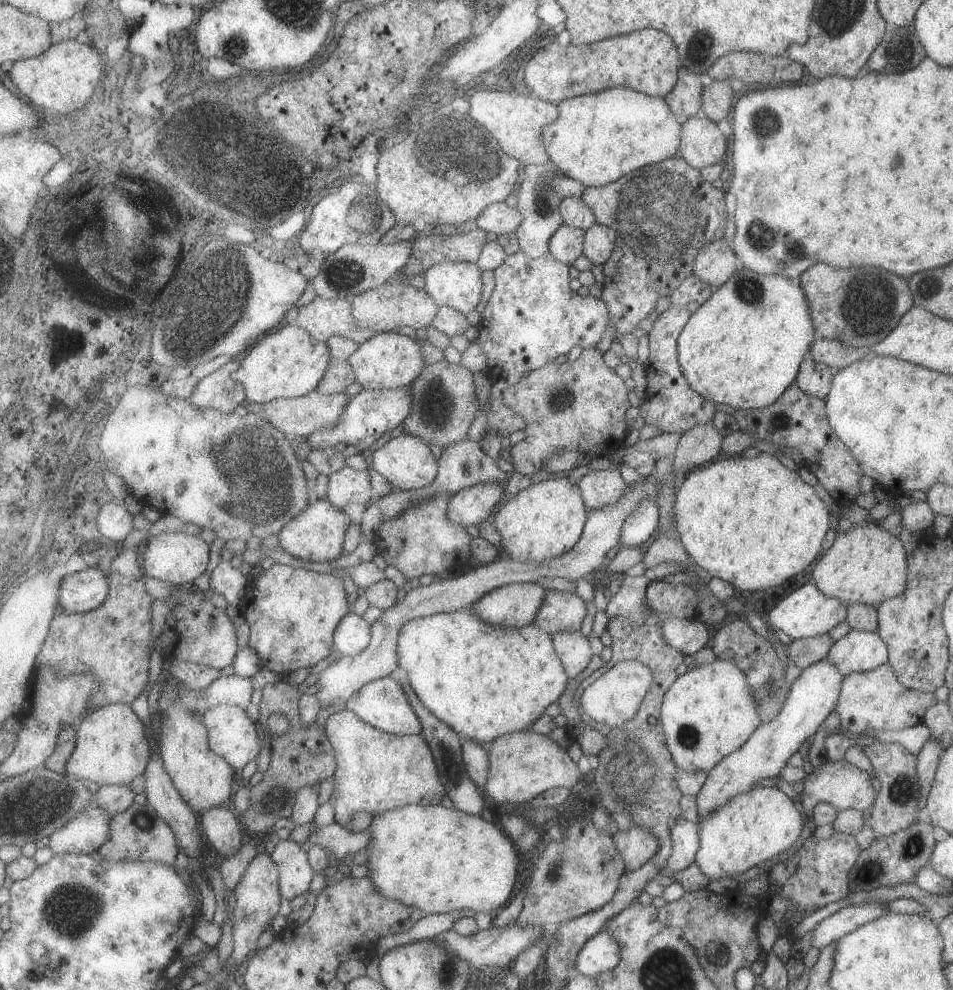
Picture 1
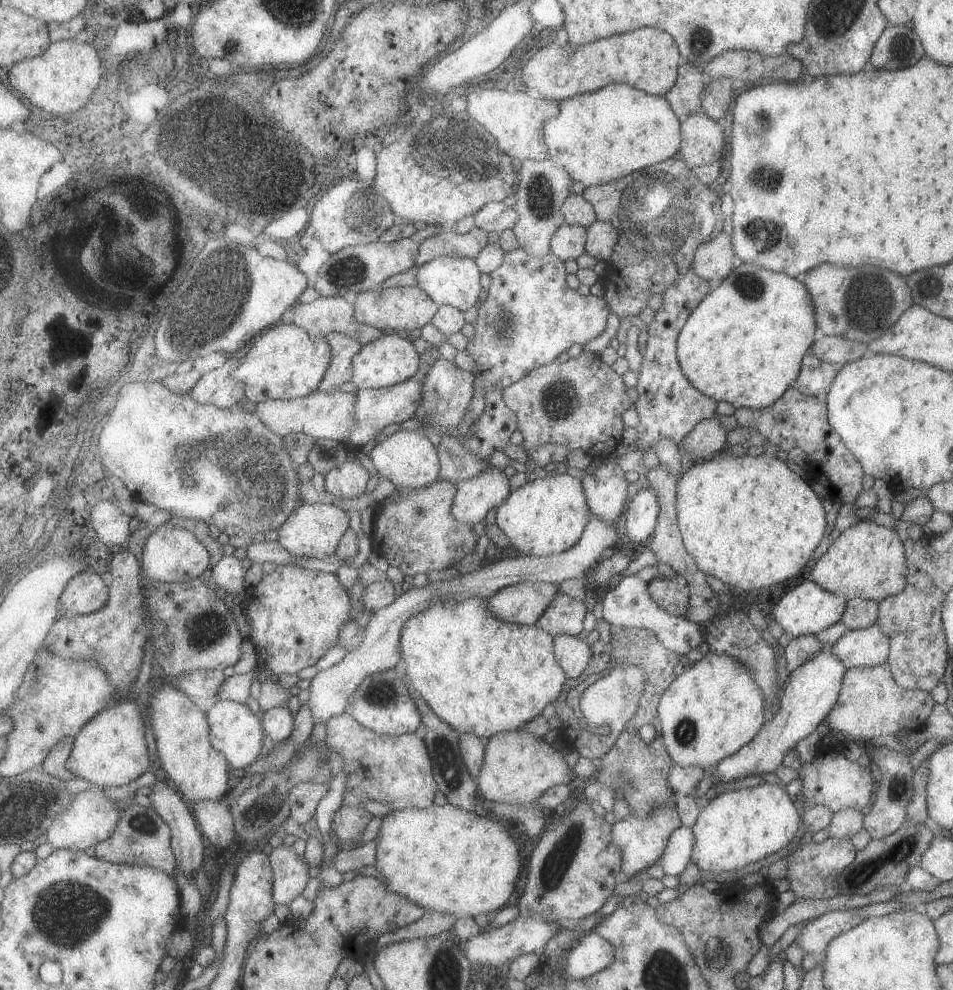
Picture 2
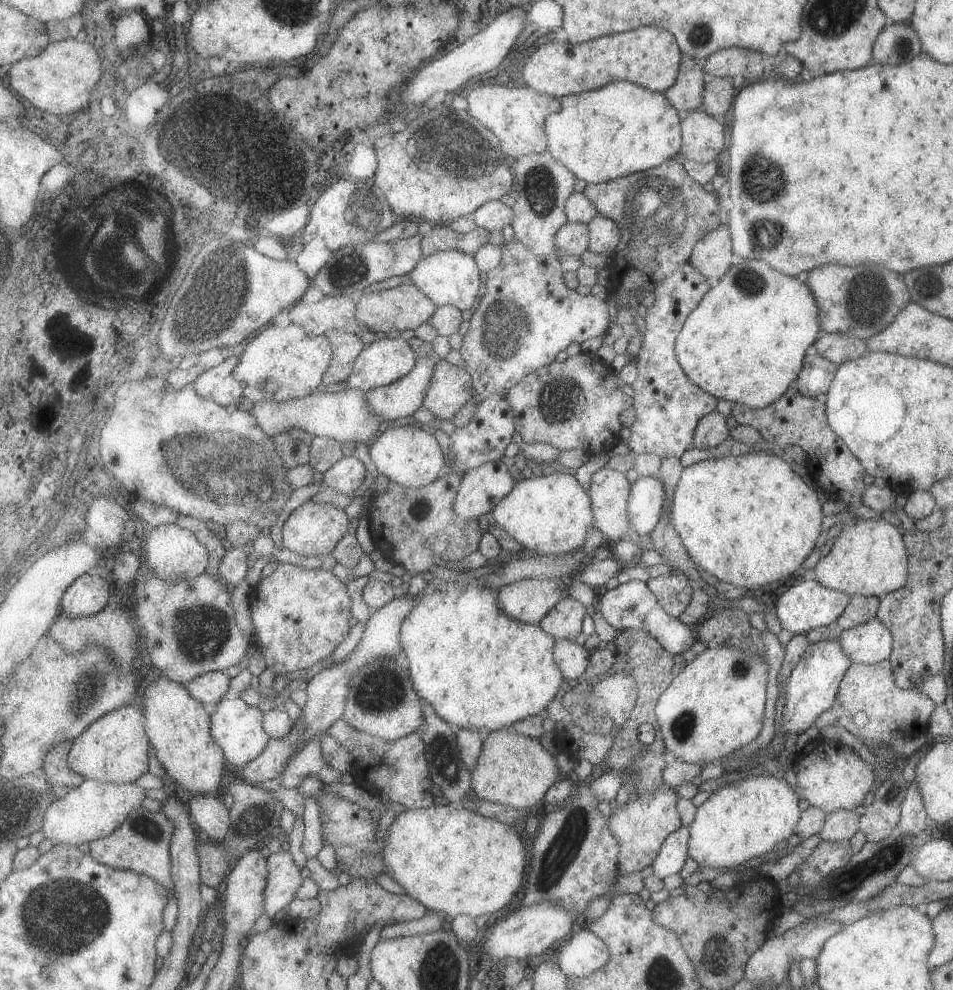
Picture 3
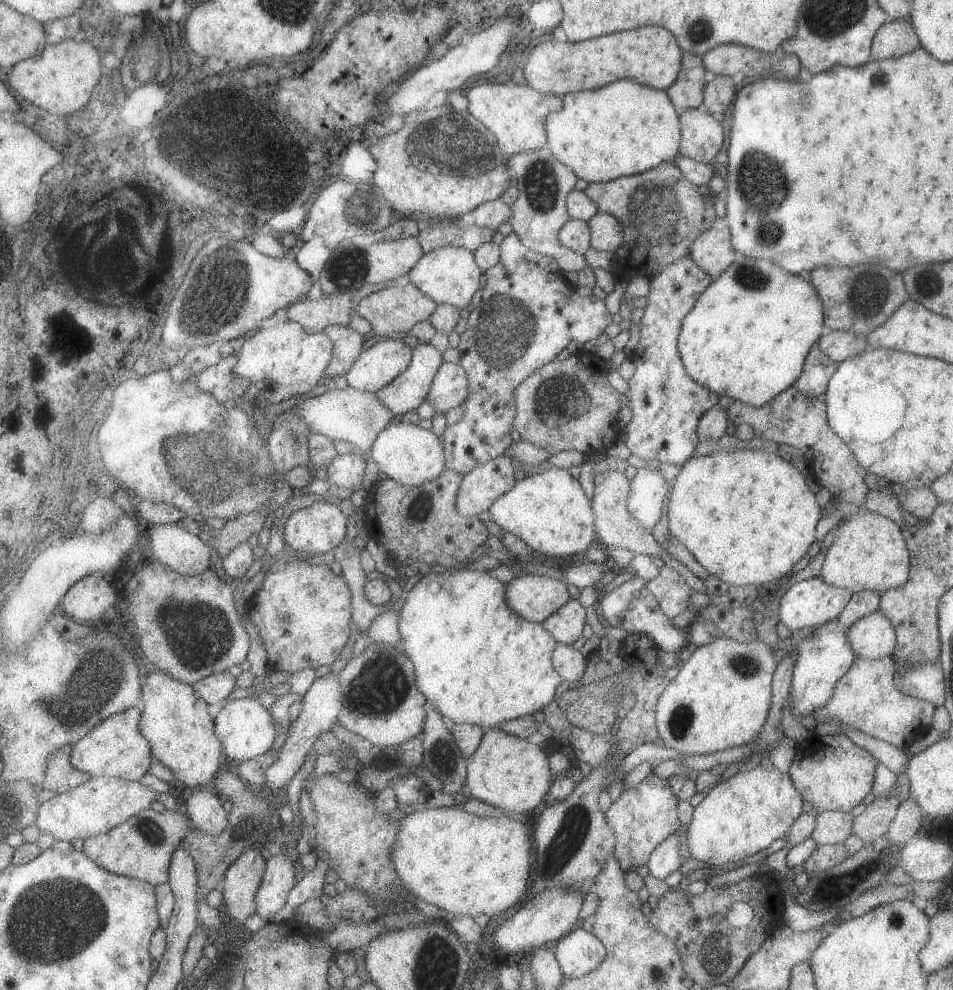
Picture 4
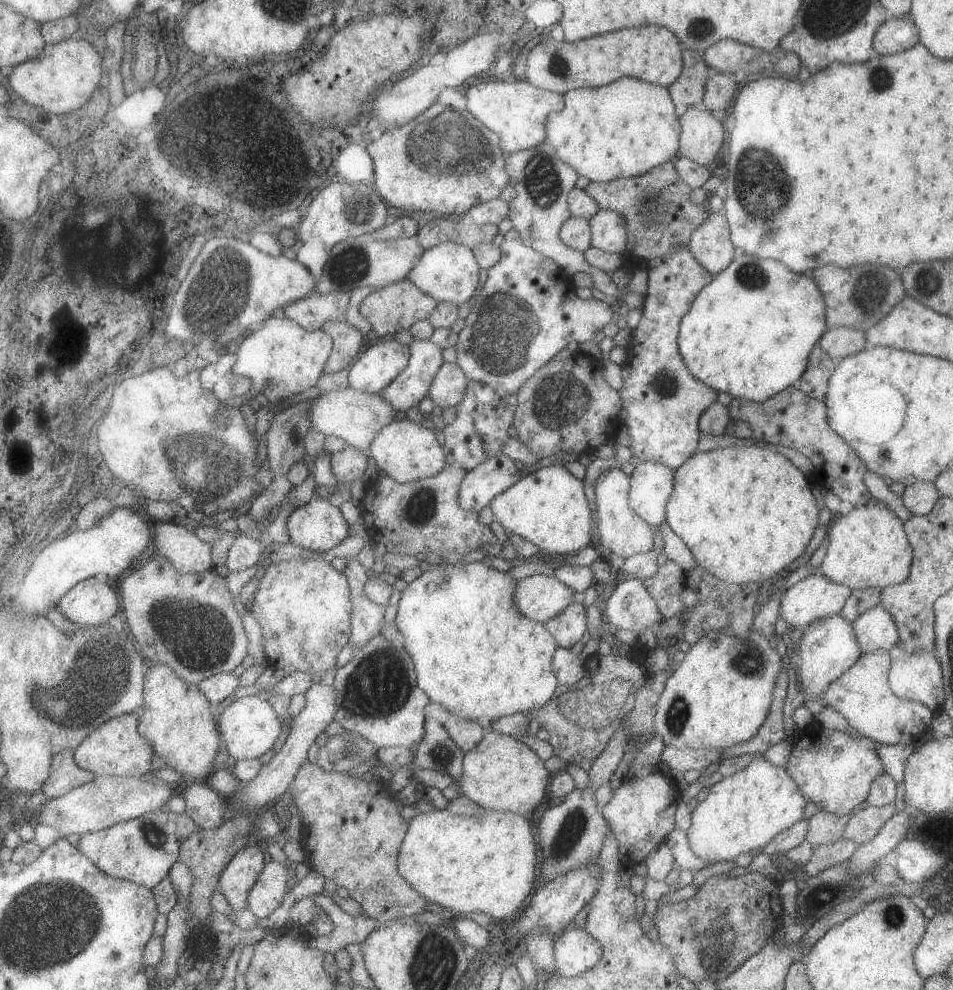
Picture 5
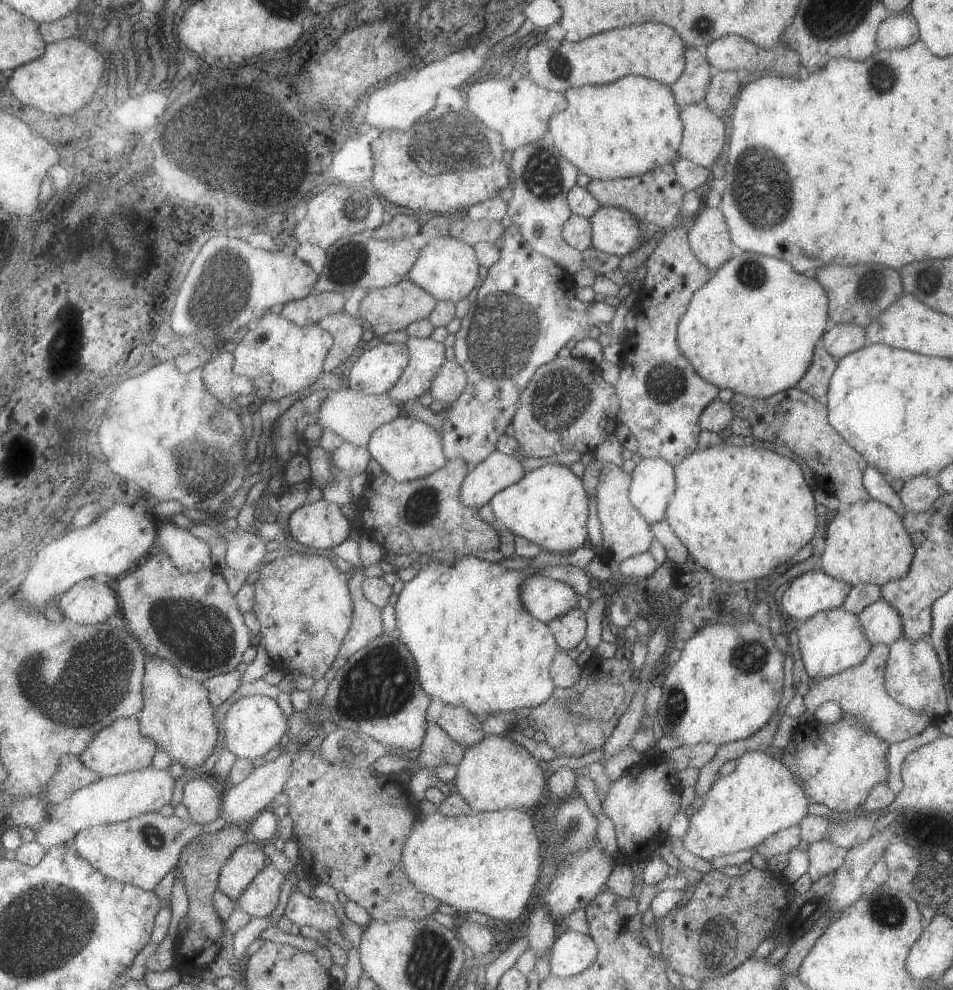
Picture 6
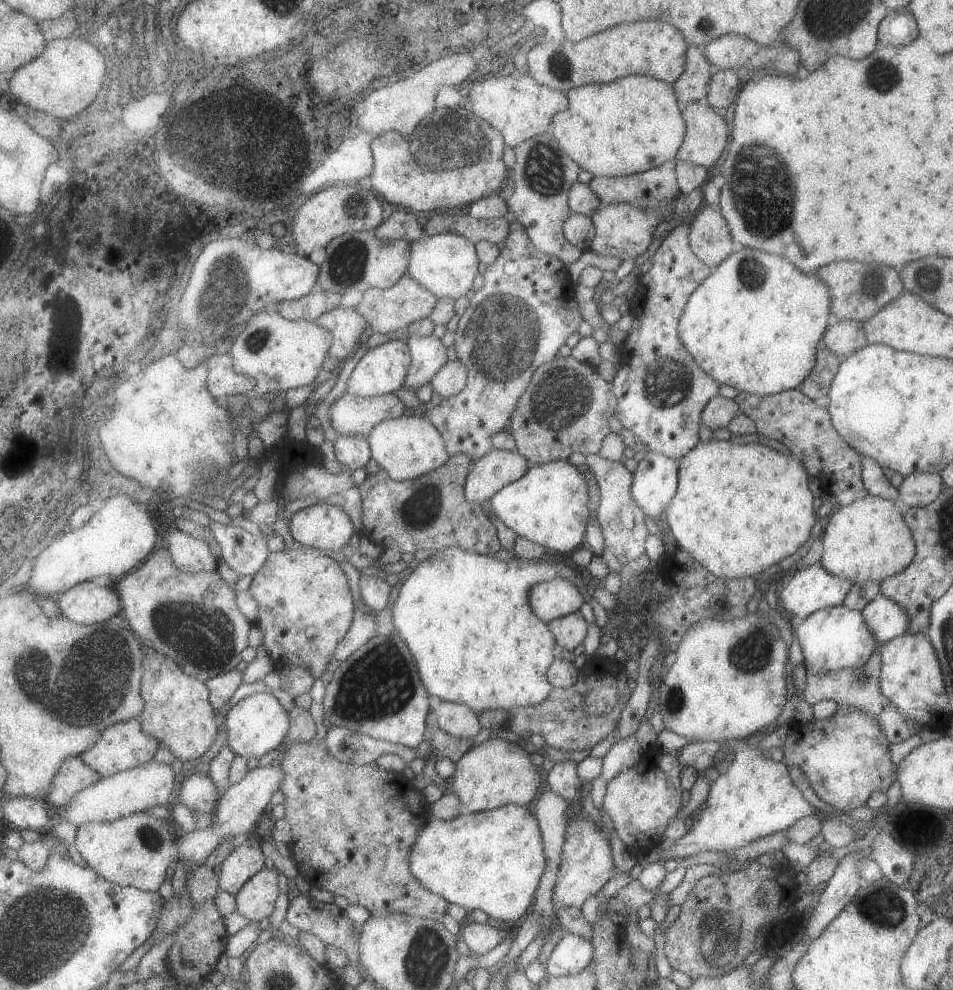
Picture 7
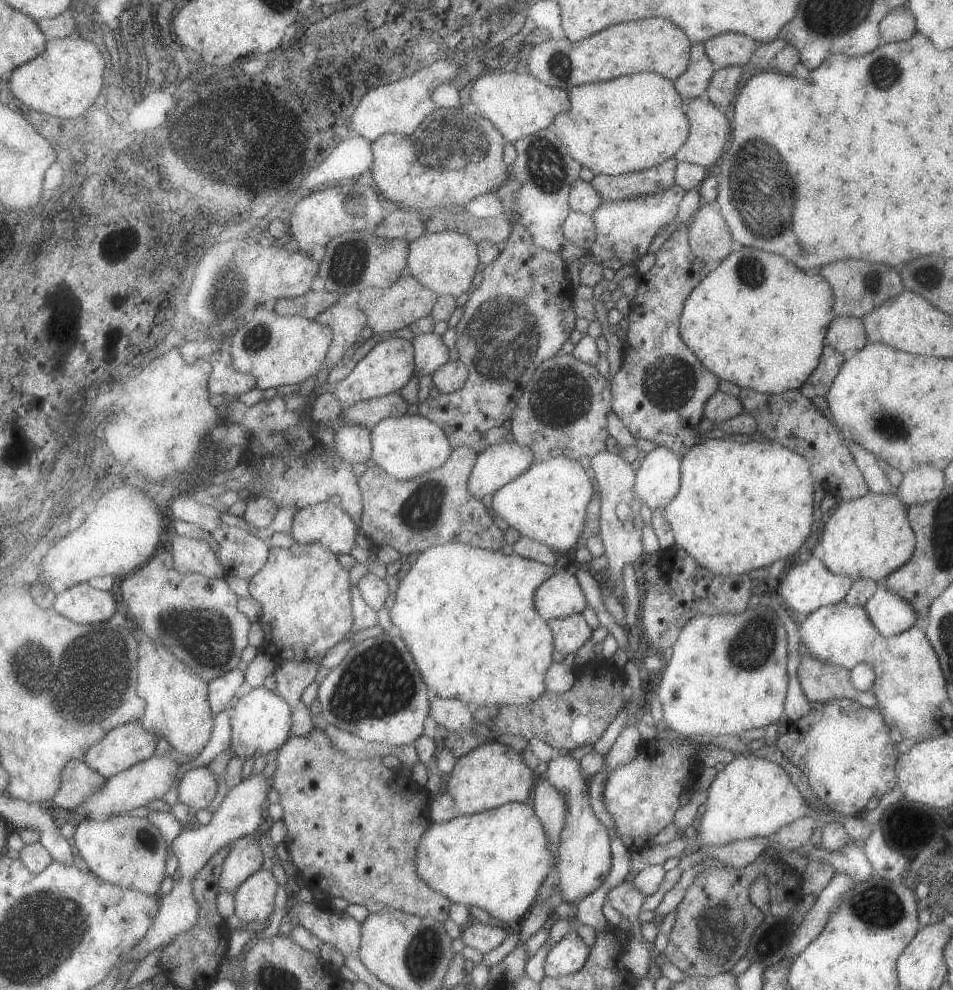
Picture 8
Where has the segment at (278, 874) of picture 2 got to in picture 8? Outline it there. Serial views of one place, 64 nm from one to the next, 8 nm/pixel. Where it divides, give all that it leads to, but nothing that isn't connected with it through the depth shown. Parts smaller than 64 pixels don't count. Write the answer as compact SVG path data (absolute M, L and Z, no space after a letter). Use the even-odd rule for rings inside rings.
M271 868L258 870L234 894L236 916L247 923L262 920L266 924L276 910L277 890L279 884Z

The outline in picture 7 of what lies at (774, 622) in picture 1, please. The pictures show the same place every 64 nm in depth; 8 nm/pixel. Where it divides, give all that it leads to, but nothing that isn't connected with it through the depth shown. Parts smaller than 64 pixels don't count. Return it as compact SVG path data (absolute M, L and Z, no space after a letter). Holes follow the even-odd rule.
M813 563L787 575L777 591L777 602L791 619L800 621L816 610L841 605L851 582L829 574L819 563Z

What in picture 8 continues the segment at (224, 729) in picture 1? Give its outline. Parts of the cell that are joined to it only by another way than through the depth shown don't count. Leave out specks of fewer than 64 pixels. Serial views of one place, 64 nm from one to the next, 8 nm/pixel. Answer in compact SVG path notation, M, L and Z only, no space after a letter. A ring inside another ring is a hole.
M263 687L253 689L238 699L230 712L231 747L240 757L255 759L279 751L291 737L292 707L279 692L271 691Z

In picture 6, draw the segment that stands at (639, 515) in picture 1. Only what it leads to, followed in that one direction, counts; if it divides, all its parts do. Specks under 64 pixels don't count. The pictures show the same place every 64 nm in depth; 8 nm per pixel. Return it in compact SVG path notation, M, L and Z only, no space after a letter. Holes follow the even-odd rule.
M642 457L632 471L629 502L648 524L665 518L667 503L675 490L674 468L659 457Z

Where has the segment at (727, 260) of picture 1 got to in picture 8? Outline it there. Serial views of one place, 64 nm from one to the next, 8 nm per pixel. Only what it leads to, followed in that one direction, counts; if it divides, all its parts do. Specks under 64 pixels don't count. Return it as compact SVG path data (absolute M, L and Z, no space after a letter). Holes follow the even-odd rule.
M701 201L699 208L693 212L693 222L688 227L688 245L691 252L706 264L716 264L723 260L730 252L732 234L726 225L725 219L721 216L720 206L717 201L706 202Z

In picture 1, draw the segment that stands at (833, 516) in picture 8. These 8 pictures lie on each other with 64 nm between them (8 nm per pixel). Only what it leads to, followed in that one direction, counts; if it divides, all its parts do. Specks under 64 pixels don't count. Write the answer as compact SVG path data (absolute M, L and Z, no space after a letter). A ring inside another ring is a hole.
M864 522L855 524L845 532L836 532L831 547L819 558L811 572L815 588L826 597L837 599L845 606L861 603L877 607L881 601L896 597L905 590L907 584L906 553L898 537L890 535L882 527Z

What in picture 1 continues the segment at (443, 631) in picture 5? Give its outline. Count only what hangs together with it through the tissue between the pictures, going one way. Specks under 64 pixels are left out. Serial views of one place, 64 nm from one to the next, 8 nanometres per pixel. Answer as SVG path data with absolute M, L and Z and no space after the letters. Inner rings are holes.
M472 606L409 621L403 625L398 653L399 664L408 672L423 704L462 737L484 746L511 732L531 730L531 726L544 716L553 702L560 700L569 686L570 676L557 654L553 634L535 624L521 628L493 626L475 615Z

